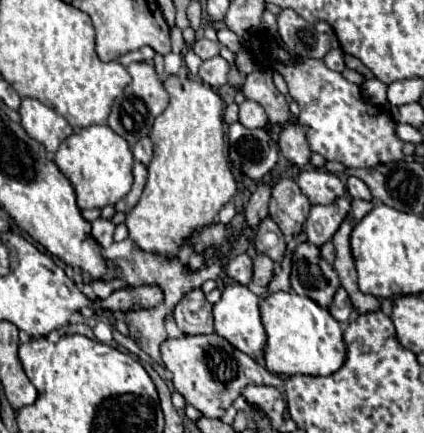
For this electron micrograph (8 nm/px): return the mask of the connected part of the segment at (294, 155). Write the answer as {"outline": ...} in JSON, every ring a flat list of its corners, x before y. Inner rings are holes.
{"outline":[[291,124,289,128,285,128,279,136,279,148,281,148,281,154,289,162,297,164,299,168,307,166,311,150,309,150,309,144,305,140,305,130,301,126]]}

